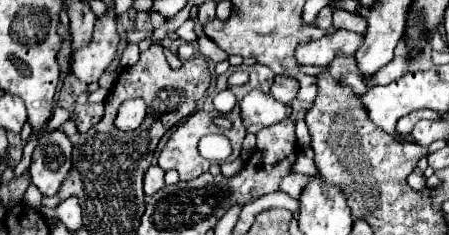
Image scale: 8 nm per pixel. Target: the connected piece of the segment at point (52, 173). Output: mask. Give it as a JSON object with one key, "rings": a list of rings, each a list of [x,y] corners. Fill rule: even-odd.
{"rings":[[[62,131],[44,135],[32,155],[30,177],[42,195],[56,195],[68,171],[72,169],[72,145]]]}

